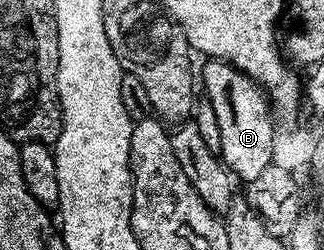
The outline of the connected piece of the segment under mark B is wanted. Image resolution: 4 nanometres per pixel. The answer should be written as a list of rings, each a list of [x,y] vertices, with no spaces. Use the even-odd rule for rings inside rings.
[[[206,58],[199,67],[199,87],[204,98],[209,99],[219,121],[221,162],[237,176],[242,184],[248,185],[267,169],[272,161],[274,119],[270,101],[262,84],[249,75],[243,74],[222,59]]]

